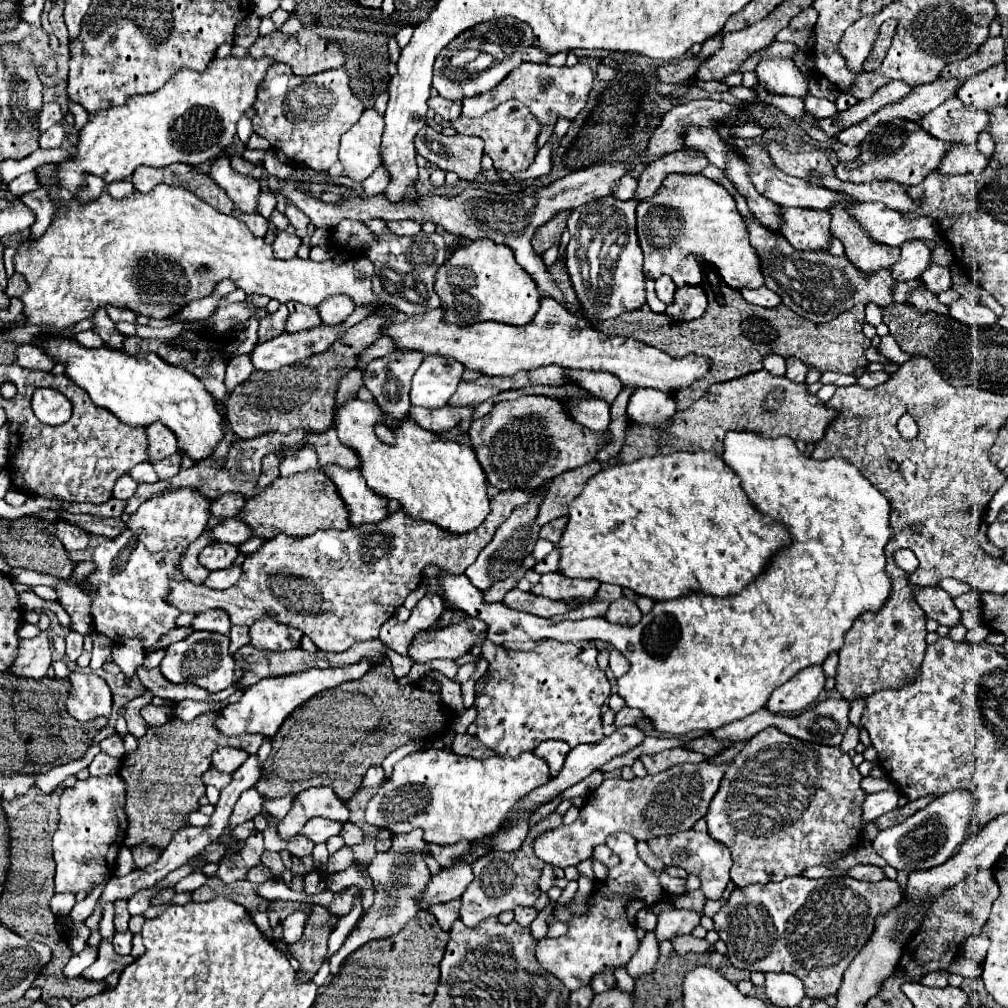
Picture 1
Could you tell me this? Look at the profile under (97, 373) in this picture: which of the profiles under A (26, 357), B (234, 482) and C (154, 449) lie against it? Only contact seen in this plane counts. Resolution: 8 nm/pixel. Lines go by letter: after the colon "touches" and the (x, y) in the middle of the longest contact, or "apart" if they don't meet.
A: touches (46, 353)
B: touches (204, 459)
C: touches (166, 428)

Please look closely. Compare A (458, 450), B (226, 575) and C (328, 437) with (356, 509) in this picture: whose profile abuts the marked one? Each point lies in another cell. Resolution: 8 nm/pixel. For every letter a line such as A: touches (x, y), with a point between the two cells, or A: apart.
A: touches (370, 487)
B: apart
C: touches (339, 466)

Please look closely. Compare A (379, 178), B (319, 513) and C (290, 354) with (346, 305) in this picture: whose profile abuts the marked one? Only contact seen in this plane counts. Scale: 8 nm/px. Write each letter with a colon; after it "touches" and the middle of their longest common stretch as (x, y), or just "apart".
A: apart
B: apart
C: touches (330, 325)

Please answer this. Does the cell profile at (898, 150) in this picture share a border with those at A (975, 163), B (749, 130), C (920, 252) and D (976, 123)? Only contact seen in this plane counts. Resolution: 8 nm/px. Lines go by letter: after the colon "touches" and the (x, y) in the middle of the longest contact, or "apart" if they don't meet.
A: touches (943, 156)
B: apart
C: apart
D: touches (932, 135)

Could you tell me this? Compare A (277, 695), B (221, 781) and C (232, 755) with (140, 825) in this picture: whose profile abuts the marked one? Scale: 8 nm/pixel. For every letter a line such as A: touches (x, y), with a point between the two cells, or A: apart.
A: touches (232, 735)
B: touches (202, 775)
C: touches (225, 746)

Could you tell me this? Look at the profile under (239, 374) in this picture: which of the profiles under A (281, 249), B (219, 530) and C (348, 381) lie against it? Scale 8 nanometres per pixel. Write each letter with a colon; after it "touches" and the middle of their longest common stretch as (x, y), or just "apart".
A: apart
B: apart
C: apart

